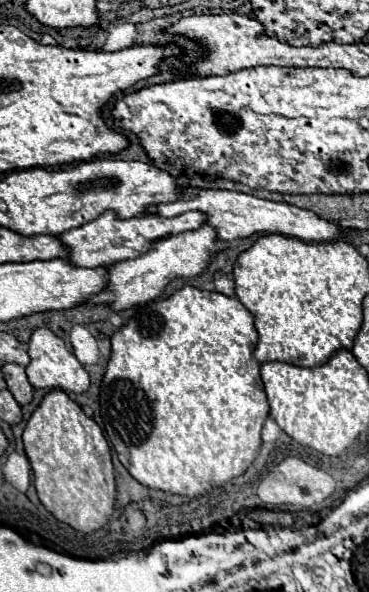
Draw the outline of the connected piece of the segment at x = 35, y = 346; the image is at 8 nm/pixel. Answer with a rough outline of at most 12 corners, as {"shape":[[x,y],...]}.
{"shape":[[49,329],[29,341],[27,377],[39,389],[83,393],[89,375]]}

